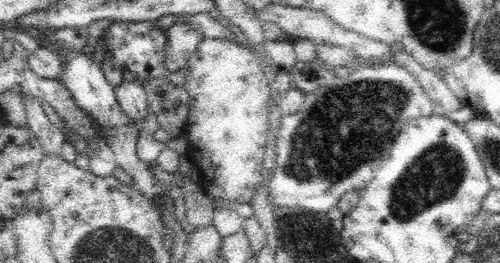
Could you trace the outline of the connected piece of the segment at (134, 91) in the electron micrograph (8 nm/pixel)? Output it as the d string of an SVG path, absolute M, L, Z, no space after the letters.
M126 81L114 89L118 103L129 118L136 124L141 124L148 115L148 98L143 86L135 81Z

